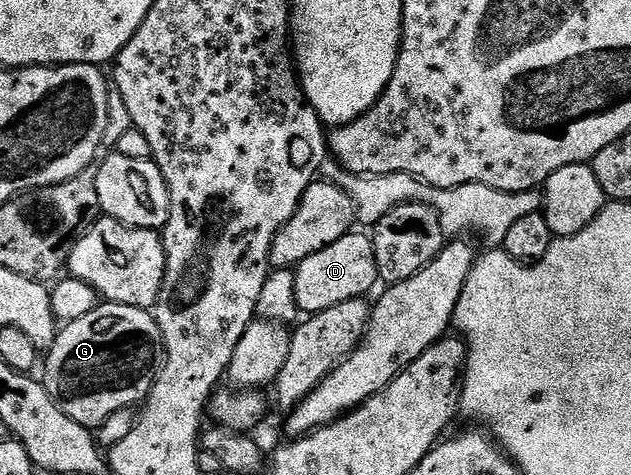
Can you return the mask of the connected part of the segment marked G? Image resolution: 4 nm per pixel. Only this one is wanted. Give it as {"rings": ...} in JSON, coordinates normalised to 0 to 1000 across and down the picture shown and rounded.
{"rings":[[[162,636],[144,659],[114,672],[90,699],[90,716],[78,733],[68,756],[68,804],[74,827],[125,895],[143,903],[158,901],[176,869],[189,861],[216,859],[225,844],[238,838],[249,783],[261,760],[261,720],[249,682],[247,661],[227,646],[209,646],[193,638]]]}

